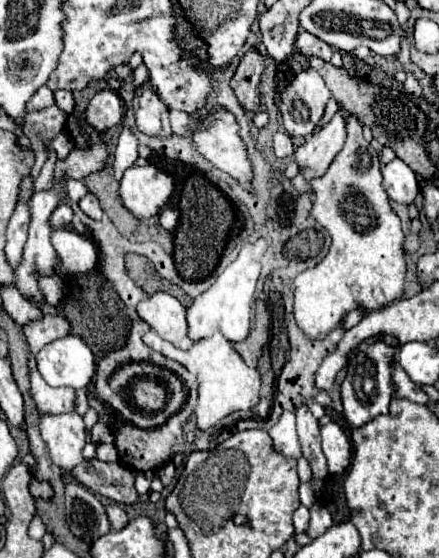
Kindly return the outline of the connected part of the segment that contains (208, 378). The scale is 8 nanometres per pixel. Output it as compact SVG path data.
M149 330L143 336L143 342L147 346L151 346L153 350L161 352L163 356L167 356L171 360L177 360L191 374L195 374L195 378L199 382L199 400L197 400L197 408L195 408L199 430L211 428L221 418L225 418L225 416L229 416L237 410L251 410L259 402L259 390L261 389L259 372L249 368L243 362L243 358L235 352L233 342L229 342L225 336L217 334L217 336L211 336L211 338L203 338L203 340L195 342L193 348L181 350L181 348L175 348L171 342L159 338L153 330Z

